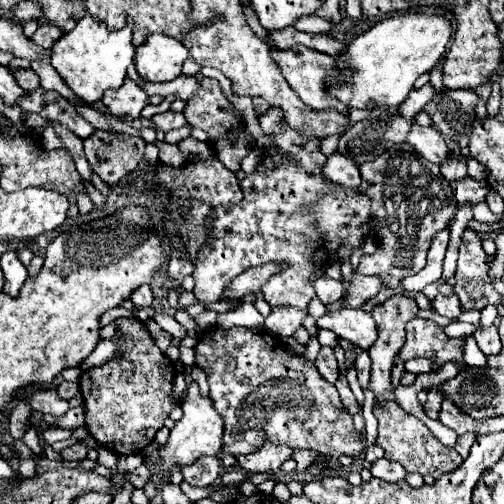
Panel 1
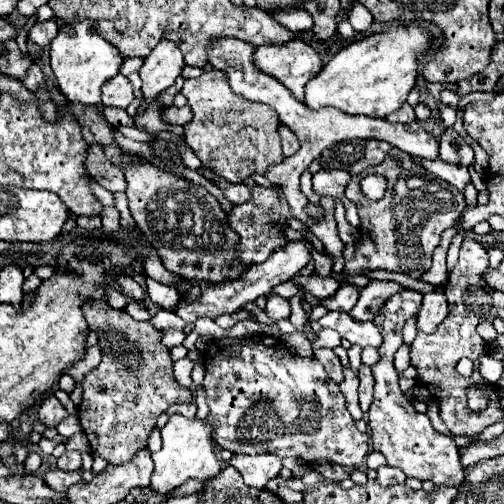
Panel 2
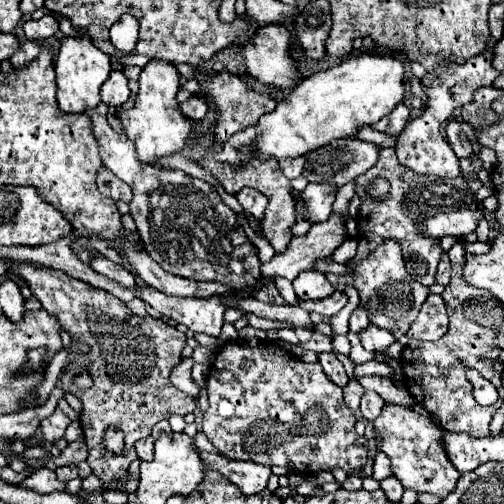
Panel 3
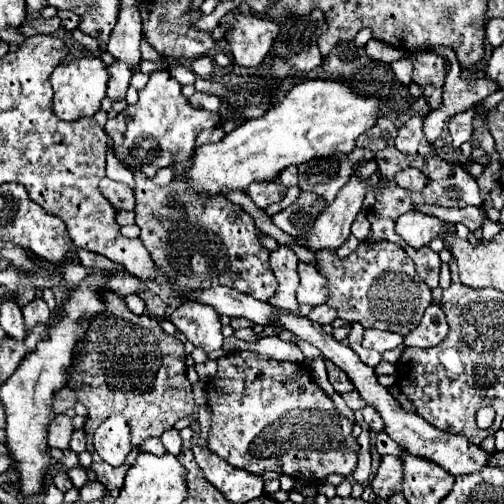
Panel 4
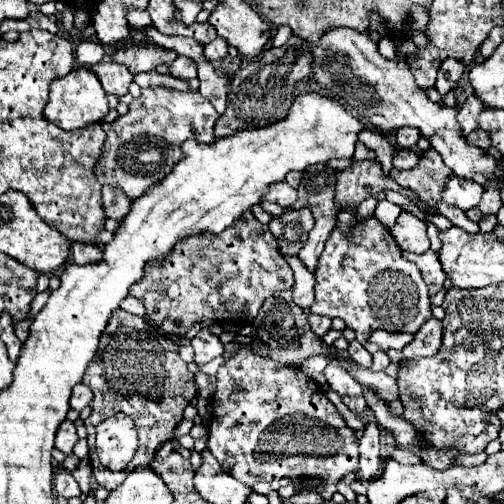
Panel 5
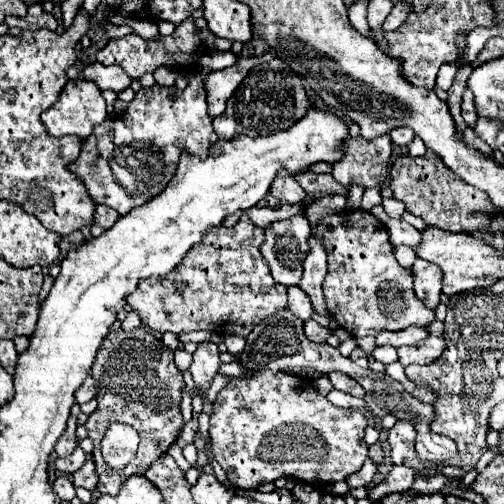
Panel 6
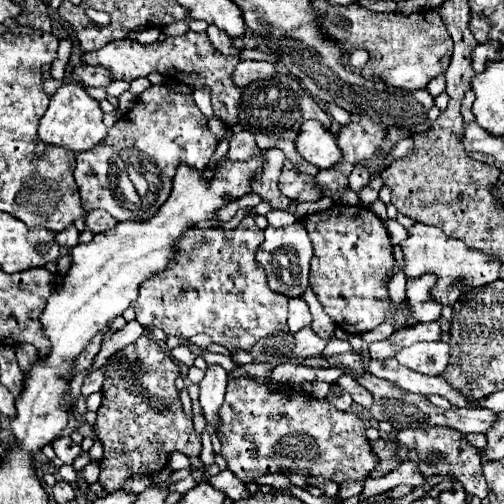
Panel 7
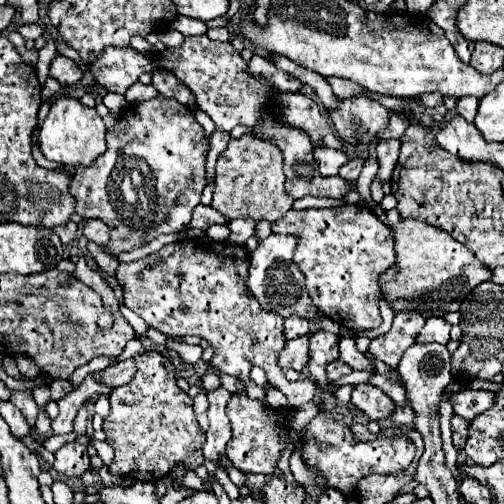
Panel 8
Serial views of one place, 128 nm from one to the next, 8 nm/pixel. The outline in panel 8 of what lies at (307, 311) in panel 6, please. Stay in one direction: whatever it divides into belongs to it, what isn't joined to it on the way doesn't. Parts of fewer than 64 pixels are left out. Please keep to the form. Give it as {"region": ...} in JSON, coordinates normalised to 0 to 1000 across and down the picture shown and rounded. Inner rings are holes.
{"region":[[[587,627],[571,631],[563,639],[563,671],[567,675],[579,675],[579,671],[591,671],[591,667],[607,667],[611,663],[611,635],[595,635]]]}

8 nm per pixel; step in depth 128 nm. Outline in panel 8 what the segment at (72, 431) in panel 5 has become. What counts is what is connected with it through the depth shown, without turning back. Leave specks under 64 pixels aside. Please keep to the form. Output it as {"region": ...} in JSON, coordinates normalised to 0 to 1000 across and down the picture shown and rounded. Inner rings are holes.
{"region":[[[135,877],[127,881],[111,901],[107,901],[107,921],[103,929],[127,944],[163,944],[171,933],[179,933],[179,905],[171,897],[171,885],[155,877]]]}

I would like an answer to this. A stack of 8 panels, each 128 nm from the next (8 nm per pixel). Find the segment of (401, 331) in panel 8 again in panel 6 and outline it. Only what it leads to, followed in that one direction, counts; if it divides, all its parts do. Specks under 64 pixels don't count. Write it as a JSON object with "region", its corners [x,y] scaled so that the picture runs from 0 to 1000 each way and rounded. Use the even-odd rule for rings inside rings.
{"region":[[[829,516],[817,528],[821,548],[821,583],[829,595],[837,595],[853,615],[865,615],[873,603],[873,560],[877,540],[865,524],[849,524],[845,516]],[[774,685],[746,687],[742,690],[742,698],[738,698],[738,706],[750,714],[750,718],[758,718],[762,724],[770,724],[790,716],[790,702],[786,690]]]}

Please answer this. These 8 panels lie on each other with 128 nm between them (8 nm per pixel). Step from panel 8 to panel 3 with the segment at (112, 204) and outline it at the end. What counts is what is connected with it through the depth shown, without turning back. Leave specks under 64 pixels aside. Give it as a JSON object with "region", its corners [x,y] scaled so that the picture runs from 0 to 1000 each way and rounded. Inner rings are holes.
{"region":[[[298,119],[278,147],[278,179],[258,218],[234,218],[230,234],[250,254],[250,270],[270,286],[270,310],[282,325],[306,329],[317,313],[341,310],[369,290],[369,278],[385,254],[385,238],[361,226],[349,187],[357,175],[357,151],[341,123]]]}

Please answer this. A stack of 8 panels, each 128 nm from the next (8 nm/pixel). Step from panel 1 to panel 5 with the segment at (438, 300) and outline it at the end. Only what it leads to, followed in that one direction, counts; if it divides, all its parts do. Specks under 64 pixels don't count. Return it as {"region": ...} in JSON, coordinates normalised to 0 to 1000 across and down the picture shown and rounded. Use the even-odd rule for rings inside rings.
{"region":[[[865,631],[849,635],[821,663],[817,683],[802,687],[798,694],[802,714],[829,710],[829,706],[861,706],[873,694],[873,683],[877,683],[877,639]]]}

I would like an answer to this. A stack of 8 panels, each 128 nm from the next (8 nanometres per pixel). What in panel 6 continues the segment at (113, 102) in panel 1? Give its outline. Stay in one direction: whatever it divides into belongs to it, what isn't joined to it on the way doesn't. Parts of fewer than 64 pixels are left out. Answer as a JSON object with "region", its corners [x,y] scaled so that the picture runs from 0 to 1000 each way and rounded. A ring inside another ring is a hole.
{"region":[[[198,123],[171,127],[171,135],[163,139],[163,155],[183,159],[198,179],[226,179],[230,187],[242,183],[246,175],[254,175],[262,163],[262,159],[254,159],[254,151],[246,151],[246,143],[238,135],[206,131]]]}

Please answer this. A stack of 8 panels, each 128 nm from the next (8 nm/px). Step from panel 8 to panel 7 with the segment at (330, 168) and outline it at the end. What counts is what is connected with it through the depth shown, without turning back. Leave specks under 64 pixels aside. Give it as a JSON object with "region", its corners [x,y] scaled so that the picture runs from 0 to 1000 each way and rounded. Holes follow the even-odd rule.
{"region":[[[627,238],[603,242],[603,254],[587,278],[587,294],[607,321],[631,329],[635,337],[659,333],[679,317],[679,302],[667,286],[663,266]]]}

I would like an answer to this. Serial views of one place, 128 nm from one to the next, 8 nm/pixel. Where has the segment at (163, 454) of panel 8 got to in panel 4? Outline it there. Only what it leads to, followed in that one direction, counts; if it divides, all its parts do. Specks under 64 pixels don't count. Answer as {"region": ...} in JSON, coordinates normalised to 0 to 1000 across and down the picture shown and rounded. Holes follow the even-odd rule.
{"region":[[[206,583],[206,595],[214,599],[210,619],[183,635],[167,679],[155,683],[163,702],[155,726],[143,734],[135,766],[147,766],[155,774],[151,786],[159,786],[159,798],[175,810],[167,857],[175,897],[183,901],[183,933],[194,956],[214,972],[238,972],[246,960],[246,944],[266,913],[250,913],[254,925],[238,929],[214,925],[183,885],[187,849],[218,821],[238,817],[254,825],[266,889],[278,889],[290,869],[317,869],[321,857],[345,849],[357,829],[381,821],[385,790],[381,766],[369,750],[365,683],[333,667],[317,651],[317,639],[310,631],[298,631],[290,623],[262,623],[238,587]]]}

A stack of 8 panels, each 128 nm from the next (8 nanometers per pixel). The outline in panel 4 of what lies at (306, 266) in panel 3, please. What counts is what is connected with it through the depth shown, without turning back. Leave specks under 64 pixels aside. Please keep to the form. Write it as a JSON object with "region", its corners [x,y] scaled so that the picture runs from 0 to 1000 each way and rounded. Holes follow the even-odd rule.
{"region":[[[698,345],[690,365],[667,385],[663,401],[647,409],[643,421],[627,433],[619,460],[591,480],[599,488],[611,484],[623,500],[643,492],[659,492],[659,496],[675,492],[683,476],[694,468],[694,448],[718,413],[718,397],[726,381],[730,381],[730,357]]]}

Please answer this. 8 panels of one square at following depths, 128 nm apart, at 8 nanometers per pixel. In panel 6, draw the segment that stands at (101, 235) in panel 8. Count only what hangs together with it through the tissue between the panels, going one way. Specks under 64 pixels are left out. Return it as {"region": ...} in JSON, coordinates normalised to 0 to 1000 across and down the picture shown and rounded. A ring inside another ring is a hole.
{"region":[[[190,409],[190,425],[187,425],[187,440],[198,444],[202,452],[222,452],[234,437],[234,421],[214,413],[214,409]]]}

